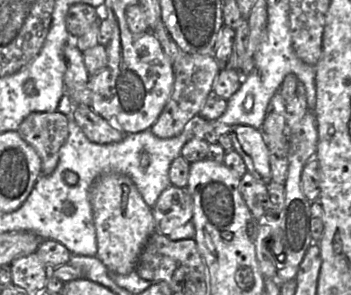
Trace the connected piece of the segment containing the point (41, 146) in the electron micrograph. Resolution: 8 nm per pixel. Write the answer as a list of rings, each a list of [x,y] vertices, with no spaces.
[[[57,111],[34,112],[19,126],[19,134],[41,159],[42,175],[50,175],[58,165],[60,149],[69,135],[69,117]]]

